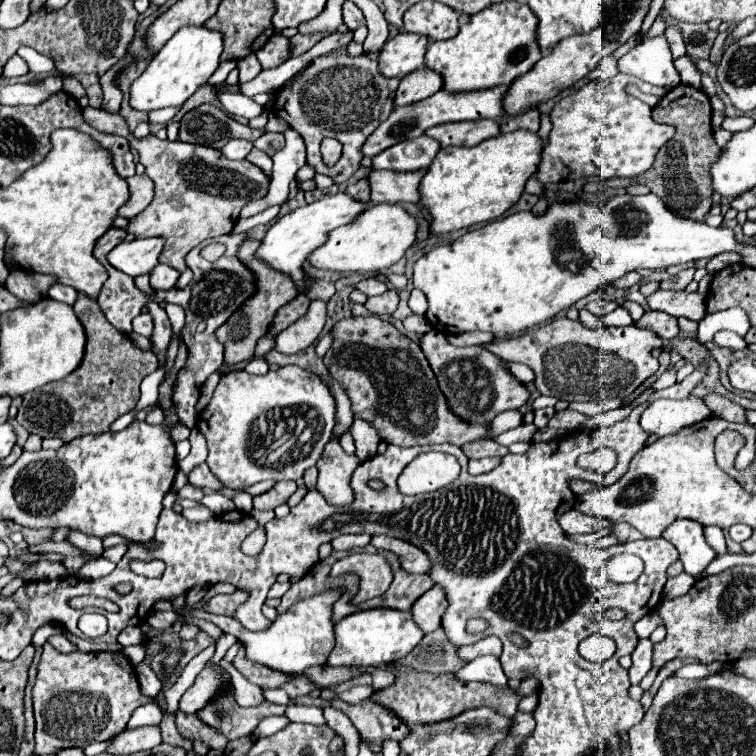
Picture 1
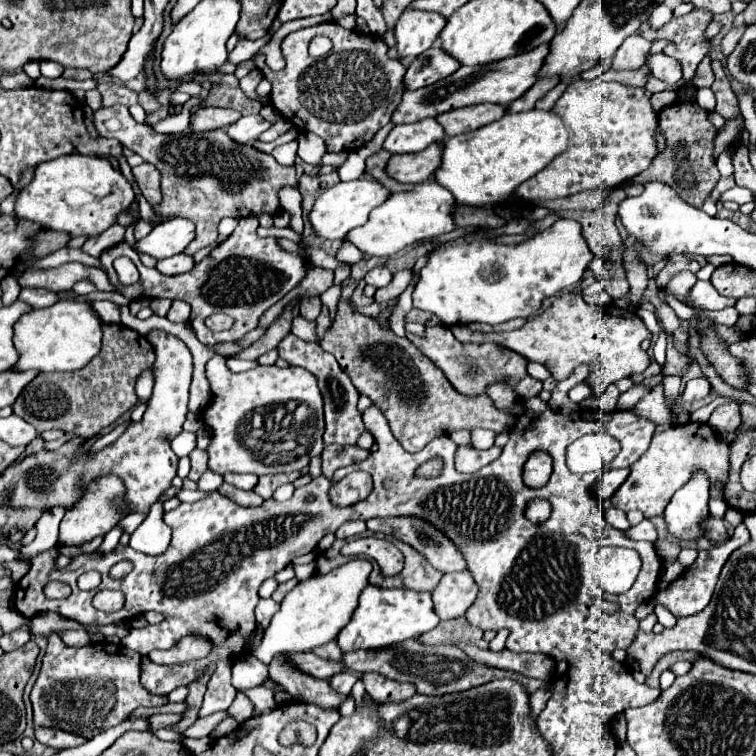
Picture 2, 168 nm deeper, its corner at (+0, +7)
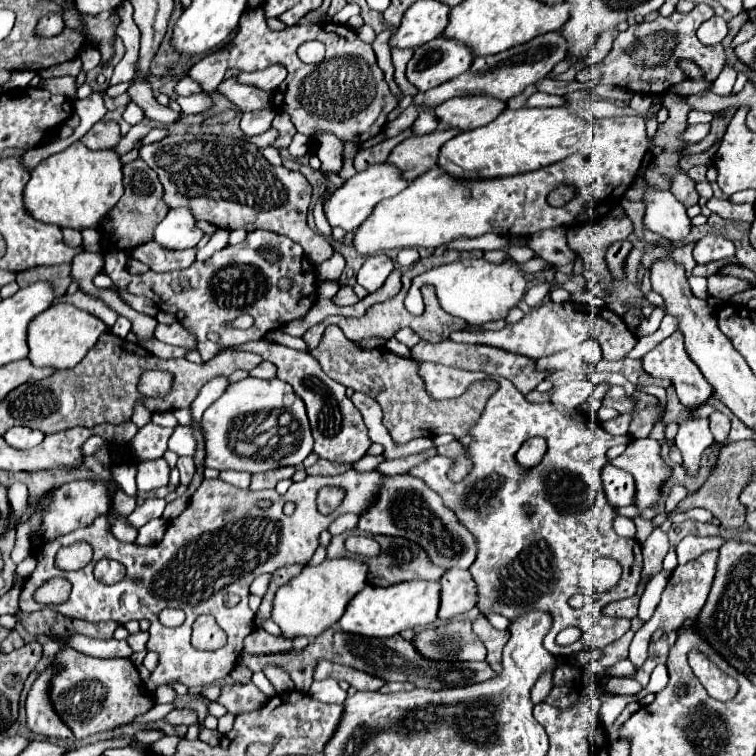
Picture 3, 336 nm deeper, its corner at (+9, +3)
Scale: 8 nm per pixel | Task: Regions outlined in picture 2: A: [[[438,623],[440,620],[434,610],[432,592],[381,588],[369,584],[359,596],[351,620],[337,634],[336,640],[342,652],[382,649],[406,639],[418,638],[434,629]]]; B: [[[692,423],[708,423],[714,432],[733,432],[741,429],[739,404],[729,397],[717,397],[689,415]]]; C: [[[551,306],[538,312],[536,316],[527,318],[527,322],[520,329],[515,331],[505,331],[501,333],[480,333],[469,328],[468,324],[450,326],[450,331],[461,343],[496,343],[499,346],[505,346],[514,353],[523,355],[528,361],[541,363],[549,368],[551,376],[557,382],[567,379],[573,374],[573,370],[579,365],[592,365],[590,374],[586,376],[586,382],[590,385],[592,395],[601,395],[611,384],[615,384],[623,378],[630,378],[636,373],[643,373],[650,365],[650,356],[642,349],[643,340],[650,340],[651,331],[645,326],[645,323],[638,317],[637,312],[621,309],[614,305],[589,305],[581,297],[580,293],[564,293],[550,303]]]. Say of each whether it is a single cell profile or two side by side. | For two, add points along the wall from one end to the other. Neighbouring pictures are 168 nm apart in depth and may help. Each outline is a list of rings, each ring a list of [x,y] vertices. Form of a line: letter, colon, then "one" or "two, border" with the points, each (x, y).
A: one
B: two, border (732, 402), (720, 404), (710, 414), (708, 422)
C: one

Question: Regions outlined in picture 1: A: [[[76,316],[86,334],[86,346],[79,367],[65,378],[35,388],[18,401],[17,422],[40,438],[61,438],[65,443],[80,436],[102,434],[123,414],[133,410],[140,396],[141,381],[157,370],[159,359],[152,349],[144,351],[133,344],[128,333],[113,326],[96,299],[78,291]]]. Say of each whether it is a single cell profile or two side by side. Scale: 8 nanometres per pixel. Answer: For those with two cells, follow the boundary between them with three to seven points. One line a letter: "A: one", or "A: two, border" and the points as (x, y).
A: one

